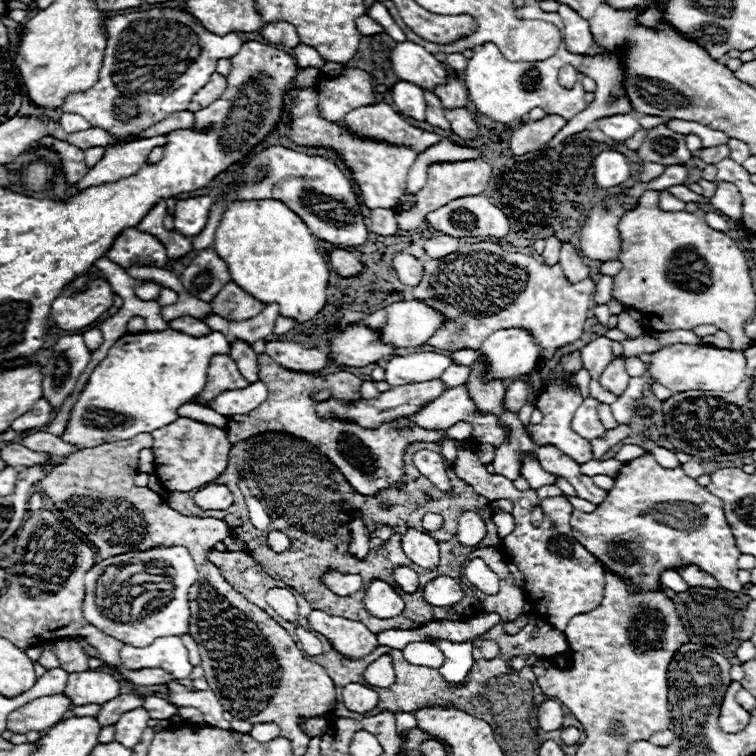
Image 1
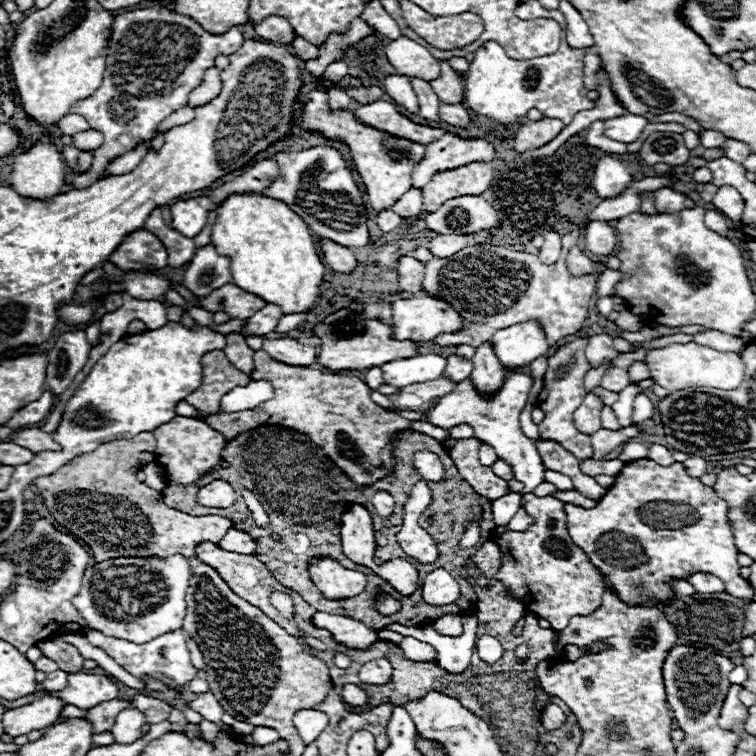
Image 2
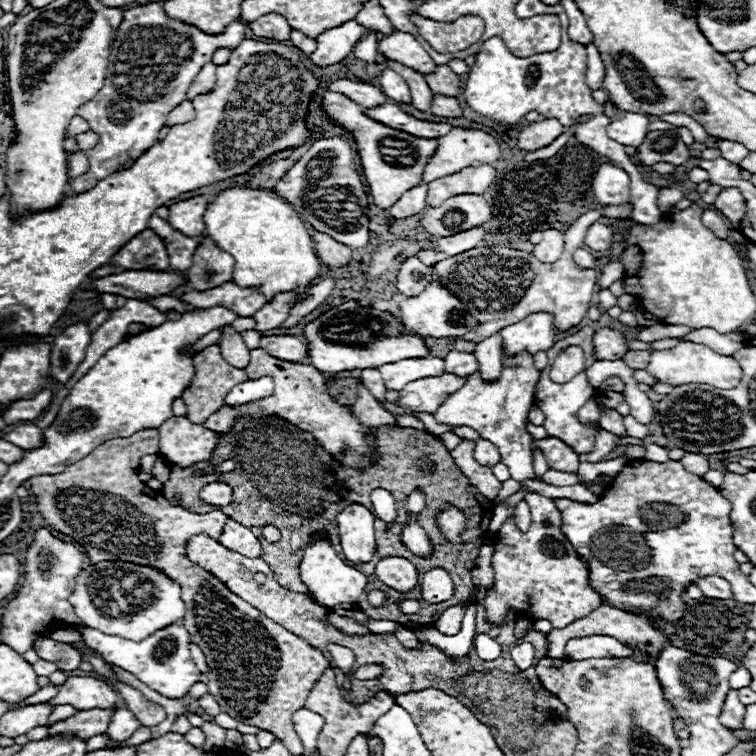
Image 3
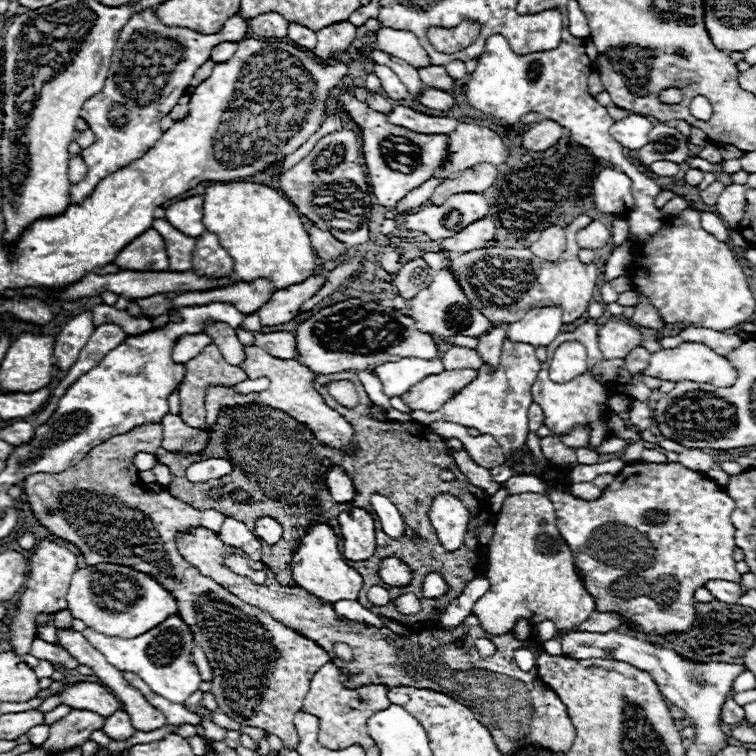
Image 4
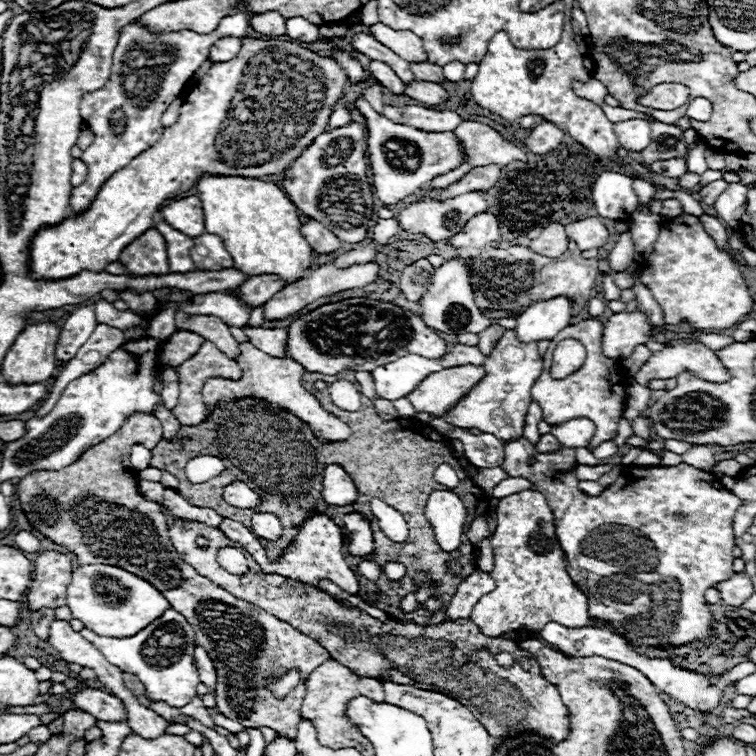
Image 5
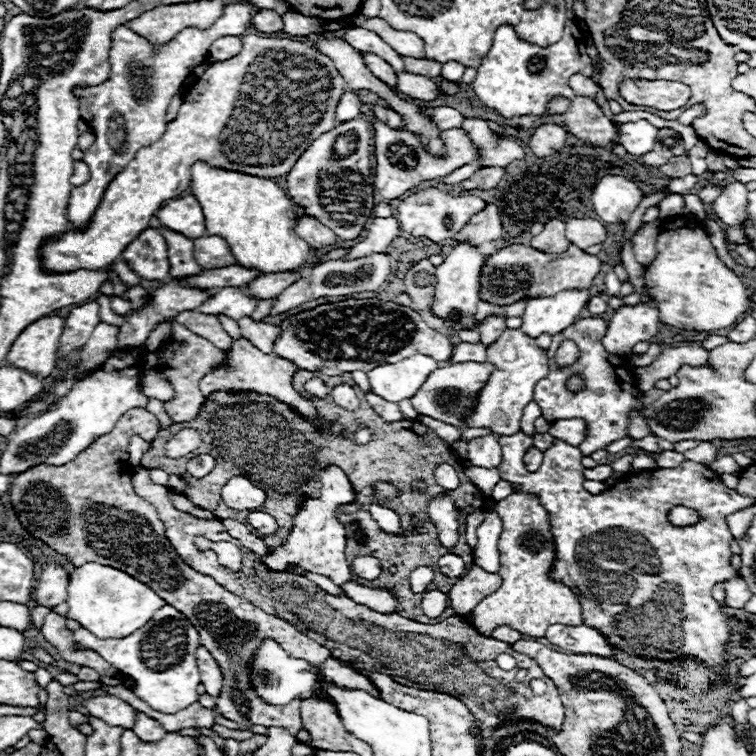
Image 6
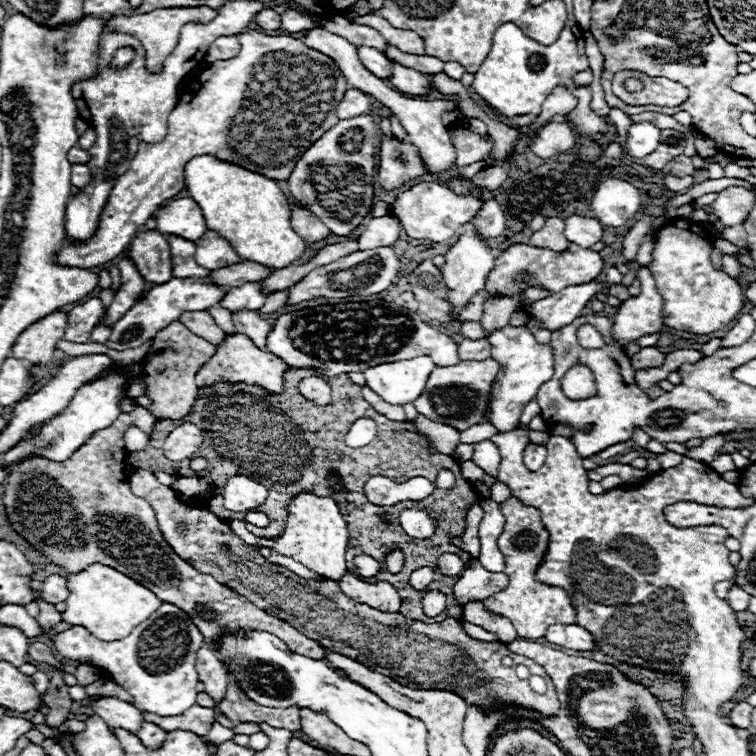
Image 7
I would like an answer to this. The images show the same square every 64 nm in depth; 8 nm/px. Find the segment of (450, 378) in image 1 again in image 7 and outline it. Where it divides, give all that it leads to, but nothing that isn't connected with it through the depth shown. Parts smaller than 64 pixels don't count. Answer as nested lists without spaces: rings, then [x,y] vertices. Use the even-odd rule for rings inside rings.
[[[464,338],[460,342],[458,354],[462,356],[462,360],[484,360],[484,358],[490,358],[490,350],[492,350],[492,346],[486,338],[482,338],[482,340]]]

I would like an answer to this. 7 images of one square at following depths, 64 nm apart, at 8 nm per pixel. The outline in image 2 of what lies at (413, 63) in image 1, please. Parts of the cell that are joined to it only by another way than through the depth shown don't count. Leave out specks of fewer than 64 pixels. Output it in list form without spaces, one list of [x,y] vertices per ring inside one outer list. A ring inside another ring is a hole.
[[[406,36],[392,40],[384,50],[386,58],[398,74],[404,74],[408,78],[416,76],[426,82],[440,76],[440,62],[424,46]]]

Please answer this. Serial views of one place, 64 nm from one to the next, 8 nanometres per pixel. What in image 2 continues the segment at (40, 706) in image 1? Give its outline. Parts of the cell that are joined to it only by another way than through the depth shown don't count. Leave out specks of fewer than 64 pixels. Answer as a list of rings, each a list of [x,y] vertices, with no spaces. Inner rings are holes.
[[[46,696],[38,702],[32,702],[32,704],[26,704],[22,708],[14,708],[14,710],[8,710],[4,716],[2,716],[2,726],[4,726],[4,732],[12,738],[16,736],[22,736],[22,734],[28,734],[30,730],[42,730],[42,728],[48,728],[52,726],[56,720],[58,720],[58,714],[62,710],[64,702],[56,696]]]

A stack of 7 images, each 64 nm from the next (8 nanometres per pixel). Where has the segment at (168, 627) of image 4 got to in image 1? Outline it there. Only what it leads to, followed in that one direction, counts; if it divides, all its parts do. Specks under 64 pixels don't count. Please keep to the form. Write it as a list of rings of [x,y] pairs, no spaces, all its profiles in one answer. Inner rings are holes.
[[[162,636],[144,648],[124,644],[118,654],[122,666],[128,670],[162,668],[164,672],[170,672],[176,680],[190,678],[194,670],[194,666],[188,662],[188,650],[182,644],[180,636]]]

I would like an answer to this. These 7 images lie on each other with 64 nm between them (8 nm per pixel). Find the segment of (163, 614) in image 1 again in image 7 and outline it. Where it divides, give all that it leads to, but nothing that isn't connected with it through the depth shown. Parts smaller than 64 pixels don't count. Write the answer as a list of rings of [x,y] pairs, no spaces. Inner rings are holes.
[[[92,564],[78,574],[70,574],[66,578],[66,588],[70,596],[66,598],[66,610],[62,612],[62,620],[88,628],[100,640],[120,640],[128,636],[134,626],[146,620],[158,608],[158,604],[162,604],[162,600],[158,600],[152,590],[102,564]]]

